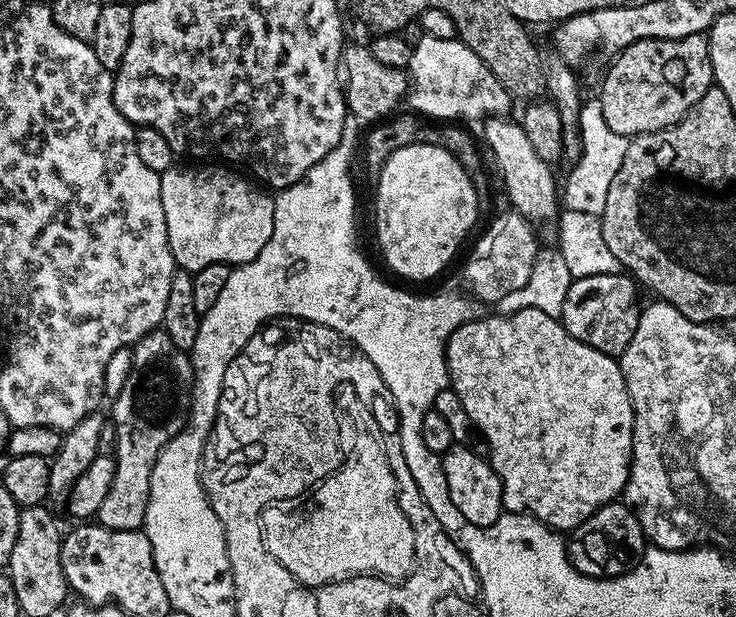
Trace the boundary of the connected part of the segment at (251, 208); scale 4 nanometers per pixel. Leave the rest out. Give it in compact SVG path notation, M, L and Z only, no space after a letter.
M176 166L163 173L162 191L166 214L166 234L172 242L172 256L178 261L181 269L197 270L218 262L229 266L243 264L245 260L258 258L258 250L262 250L262 246L270 242L270 234L274 234L275 199L267 196L269 193L259 187L252 188L253 181L245 178L239 171L228 171L232 172L219 172L216 168L179 168Z

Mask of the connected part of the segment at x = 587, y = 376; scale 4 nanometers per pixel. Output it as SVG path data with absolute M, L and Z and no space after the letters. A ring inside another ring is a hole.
M523 308L517 312L495 315L481 315L475 320L458 326L458 330L450 334L444 346L444 360L448 364L450 386L458 394L466 414L471 418L473 429L479 435L481 432L485 442L488 443L486 456L492 461L492 468L502 482L505 509L533 516L535 520L540 520L549 528L559 530L561 533L571 533L604 504L619 501L628 481L628 466L632 463L634 410L630 402L630 394L626 390L626 378L622 378L617 357L602 354L602 350L594 350L594 346L586 346L586 342L578 342L578 338L574 338L574 334L567 332L557 317L546 314L543 308Z

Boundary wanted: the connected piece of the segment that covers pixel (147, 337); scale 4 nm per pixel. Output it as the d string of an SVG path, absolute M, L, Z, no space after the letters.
M148 332L136 341L130 378L126 378L126 386L111 401L110 428L116 431L116 465L114 482L95 517L103 528L131 532L143 529L154 462L158 462L166 442L187 426L193 386L191 355L174 346L165 332Z

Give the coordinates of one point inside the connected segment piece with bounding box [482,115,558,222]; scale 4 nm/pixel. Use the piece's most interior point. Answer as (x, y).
(531, 188)

